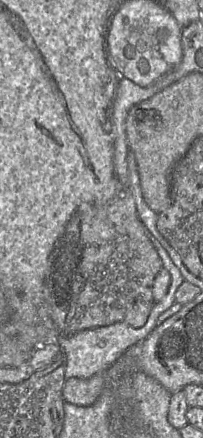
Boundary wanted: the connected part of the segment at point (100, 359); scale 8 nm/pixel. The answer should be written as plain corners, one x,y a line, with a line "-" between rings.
151,237
151,240
162,260
162,267
167,269
171,275
171,281
166,295
162,300
154,302
145,324
141,327
133,327
125,322
115,322
106,326
85,329
67,336
58,334
57,342
65,356
65,379
72,377
88,379
98,372
105,371
128,348
143,341
157,326
158,317
176,302
175,293
185,279
178,267
171,260
167,251
154,237

